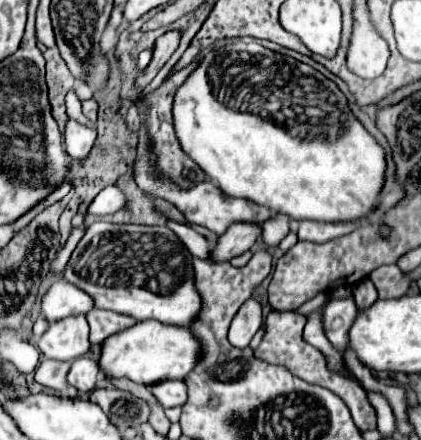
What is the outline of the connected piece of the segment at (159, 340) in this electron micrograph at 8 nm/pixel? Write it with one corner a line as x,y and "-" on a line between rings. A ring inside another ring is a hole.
138,321
126,331
110,335
102,347
102,357
98,361
100,369
108,377
128,377
136,383
156,385
166,379
186,379
188,373
202,359
202,341
192,333
190,327
164,325
160,321

